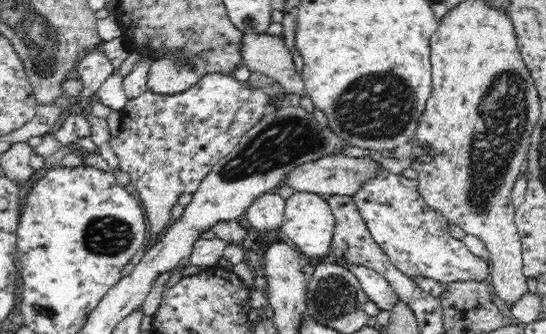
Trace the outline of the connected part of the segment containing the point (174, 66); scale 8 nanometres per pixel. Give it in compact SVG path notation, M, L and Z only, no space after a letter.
M162 57L154 60L148 70L148 89L155 94L180 94L186 90L190 90L194 84L198 83L200 78L192 65L188 63L180 63L174 57Z

